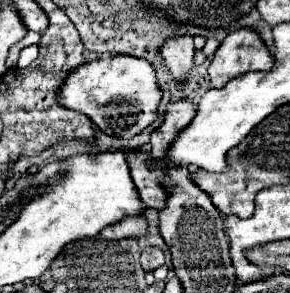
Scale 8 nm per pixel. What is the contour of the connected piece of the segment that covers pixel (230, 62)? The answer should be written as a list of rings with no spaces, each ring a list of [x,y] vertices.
[[[240,28],[230,32],[218,46],[208,68],[212,88],[222,88],[232,78],[246,72],[266,72],[274,64],[268,48],[256,32]]]

